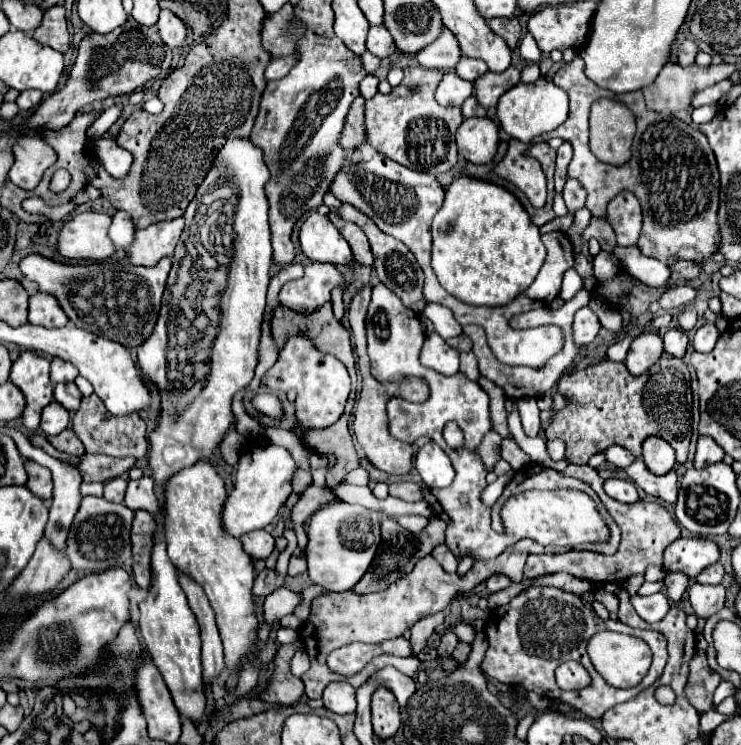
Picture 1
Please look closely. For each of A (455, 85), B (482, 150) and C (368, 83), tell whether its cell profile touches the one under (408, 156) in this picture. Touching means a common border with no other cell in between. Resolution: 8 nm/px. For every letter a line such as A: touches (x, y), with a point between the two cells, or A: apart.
A: touches (435, 97)
B: touches (455, 140)
C: touches (372, 96)

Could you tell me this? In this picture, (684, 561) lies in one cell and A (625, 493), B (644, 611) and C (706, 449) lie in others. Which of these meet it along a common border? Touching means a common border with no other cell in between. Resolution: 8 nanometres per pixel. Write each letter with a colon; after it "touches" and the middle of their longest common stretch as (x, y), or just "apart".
A: apart
B: apart
C: apart

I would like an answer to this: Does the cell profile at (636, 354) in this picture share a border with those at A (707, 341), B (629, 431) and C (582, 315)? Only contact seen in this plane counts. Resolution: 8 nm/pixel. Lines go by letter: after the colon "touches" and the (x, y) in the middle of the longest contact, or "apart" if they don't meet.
A: apart
B: touches (640, 374)
C: apart

